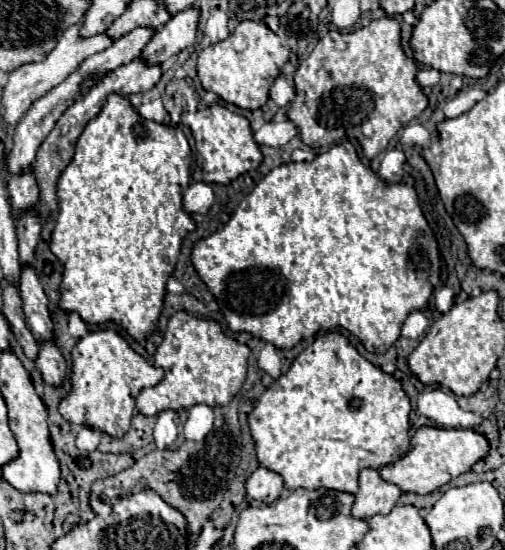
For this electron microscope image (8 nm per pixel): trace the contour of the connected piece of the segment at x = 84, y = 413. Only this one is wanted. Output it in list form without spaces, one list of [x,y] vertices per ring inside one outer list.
[[[116,330],[88,332],[74,346],[72,360],[72,392],[60,402],[60,414],[72,424],[84,424],[114,438],[122,438],[128,432],[138,392],[158,384],[164,376],[164,370],[134,352],[126,338]]]

